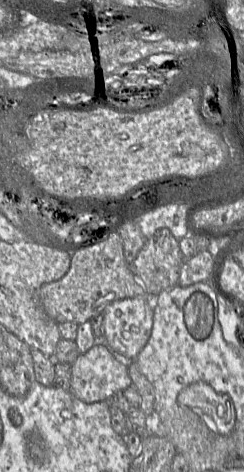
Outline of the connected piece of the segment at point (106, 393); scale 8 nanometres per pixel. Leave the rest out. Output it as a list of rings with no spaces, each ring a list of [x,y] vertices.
[[[95,343],[71,364],[70,391],[85,403],[110,401],[115,394],[124,392],[131,385],[128,367],[118,362],[103,343]]]

